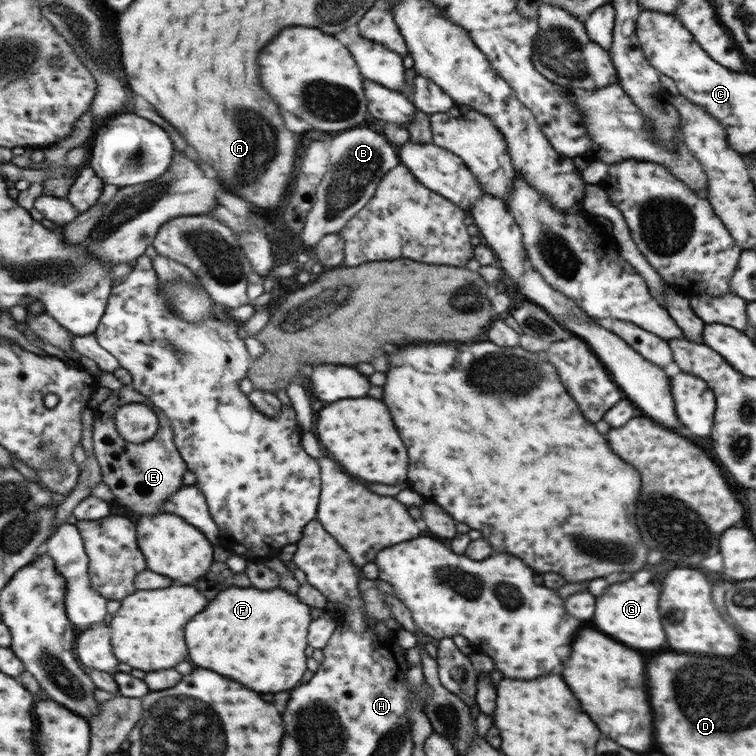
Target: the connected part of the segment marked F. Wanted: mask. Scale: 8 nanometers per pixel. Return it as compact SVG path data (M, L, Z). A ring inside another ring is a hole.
M280 587L272 590L227 588L187 626L187 644L197 668L215 670L249 690L263 694L289 691L305 672L305 634L309 608Z

